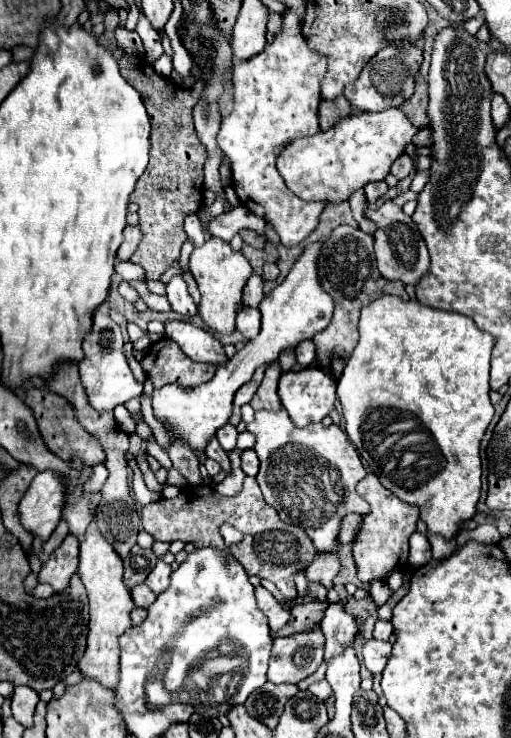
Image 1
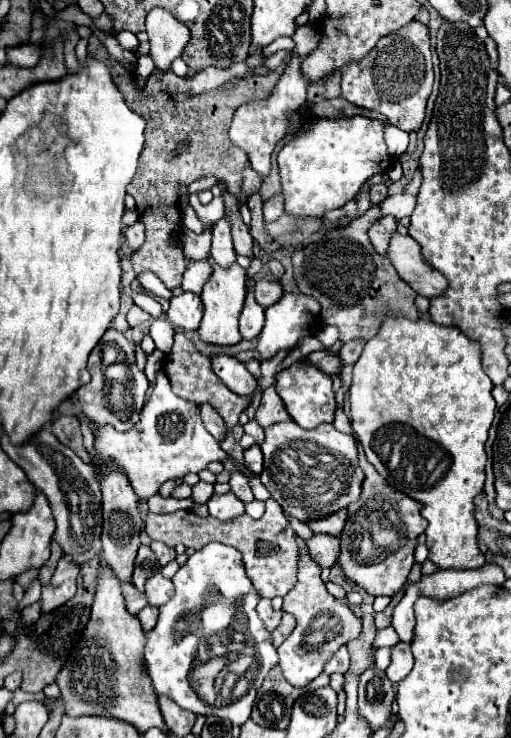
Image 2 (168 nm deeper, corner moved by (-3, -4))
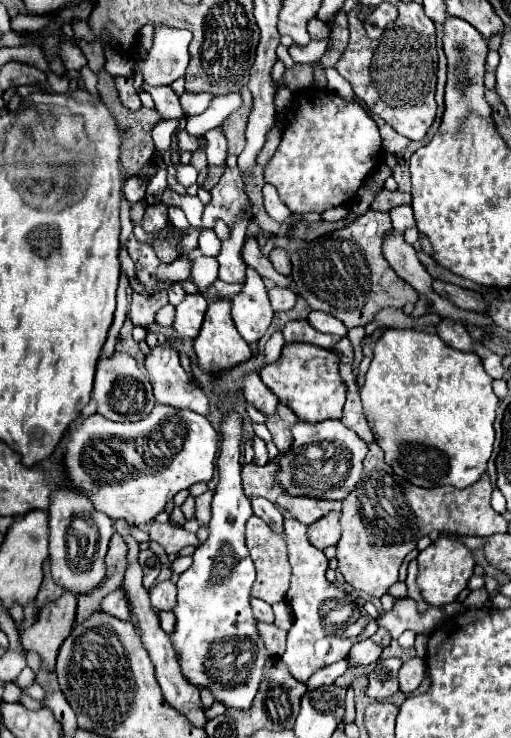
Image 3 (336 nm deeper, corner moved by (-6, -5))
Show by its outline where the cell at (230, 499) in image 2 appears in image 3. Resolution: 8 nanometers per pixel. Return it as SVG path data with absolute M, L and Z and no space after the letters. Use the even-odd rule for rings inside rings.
M237 414L225 416L221 424L221 454L217 458L219 468L219 484L213 494L213 518L211 518L211 534L203 546L199 546L193 554L193 564L189 570L185 570L179 576L177 582L177 606L173 608L175 614L175 630L169 634L169 640L173 644L173 650L177 654L177 660L181 664L181 672L189 684L195 688L209 688L215 702L225 704L225 708L237 708L237 710L249 710L251 702L257 694L257 688L261 684L261 672L265 666L265 660L269 660L267 646L261 640L261 634L257 632L257 618L251 612L251 588L255 584L255 566L249 556L249 550L245 546L245 522L253 514L249 498L243 494L241 484L241 418ZM221 564L221 570L227 570L221 574L221 580L213 582L215 566Z

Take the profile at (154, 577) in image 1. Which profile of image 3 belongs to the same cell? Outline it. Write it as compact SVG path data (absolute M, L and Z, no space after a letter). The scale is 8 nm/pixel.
M171 580L159 582L151 590L151 606L155 610L173 610L175 596L177 596L177 588Z

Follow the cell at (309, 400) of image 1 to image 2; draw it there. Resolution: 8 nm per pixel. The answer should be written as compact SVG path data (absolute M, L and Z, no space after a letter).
M296 361L290 365L286 371L280 371L274 381L276 393L286 405L286 411L290 417L304 429L314 429L320 423L332 423L334 421L334 409L336 409L336 399L334 399L334 389L332 389L332 377L322 373L318 367L310 365L308 361Z

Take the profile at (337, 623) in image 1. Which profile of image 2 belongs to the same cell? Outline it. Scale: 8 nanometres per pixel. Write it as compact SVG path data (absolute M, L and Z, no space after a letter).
M342 647L326 665L324 665L324 673L332 675L332 673L344 673L350 665L350 659L348 659L348 649Z

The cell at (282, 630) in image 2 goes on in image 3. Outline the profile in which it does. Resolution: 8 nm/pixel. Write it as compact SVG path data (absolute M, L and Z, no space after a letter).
M259 622L257 624L263 640L265 640L265 646L269 650L271 656L281 656L281 652L285 652L285 636L287 636L287 630L281 630L277 628L275 624L263 624Z

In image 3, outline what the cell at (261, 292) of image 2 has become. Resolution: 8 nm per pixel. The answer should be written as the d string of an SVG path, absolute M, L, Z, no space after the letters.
M275 286L275 288L271 288L269 292L269 300L271 300L271 306L275 308L275 310L289 310L289 308L293 308L295 306L295 292L293 290L289 290L289 288L279 288L279 286Z

